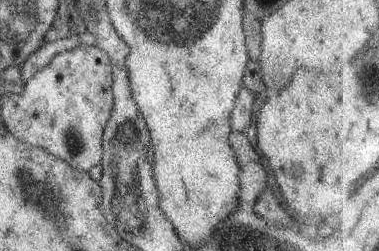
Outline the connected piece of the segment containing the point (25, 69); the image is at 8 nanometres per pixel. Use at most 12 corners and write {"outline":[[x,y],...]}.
{"outline":[[74,32],[50,40],[33,51],[18,66],[27,82],[57,53],[78,47]]}

